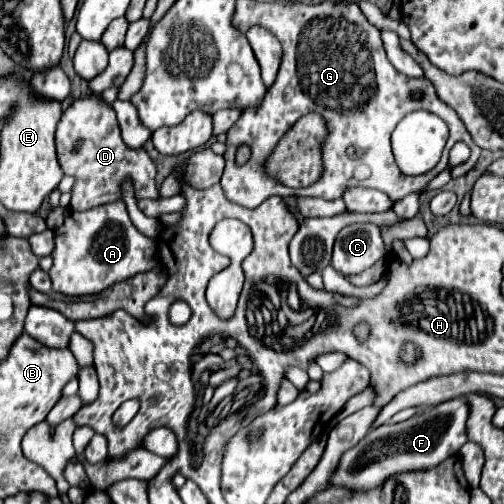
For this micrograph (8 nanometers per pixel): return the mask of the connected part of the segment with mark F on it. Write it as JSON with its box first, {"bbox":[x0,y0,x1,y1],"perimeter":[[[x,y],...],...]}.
{"bbox":[331,398,469,490],"perimeter":[[[453,398],[435,408],[409,418],[399,424],[383,424],[371,430],[357,446],[347,450],[331,478],[333,486],[347,486],[351,490],[365,490],[381,484],[385,476],[393,472],[405,472],[413,468],[433,468],[441,460],[459,452],[467,442],[465,422],[469,418],[469,404],[465,398]]]}

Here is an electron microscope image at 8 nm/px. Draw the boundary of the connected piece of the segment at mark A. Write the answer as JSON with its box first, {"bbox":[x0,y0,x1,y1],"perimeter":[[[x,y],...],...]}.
{"bbox":[49,200,159,296],"perimeter":[[[123,200],[101,204],[83,212],[71,212],[65,224],[55,230],[53,268],[49,276],[53,290],[67,296],[97,294],[127,276],[147,272],[159,262],[157,238],[149,238],[135,228]]]}

